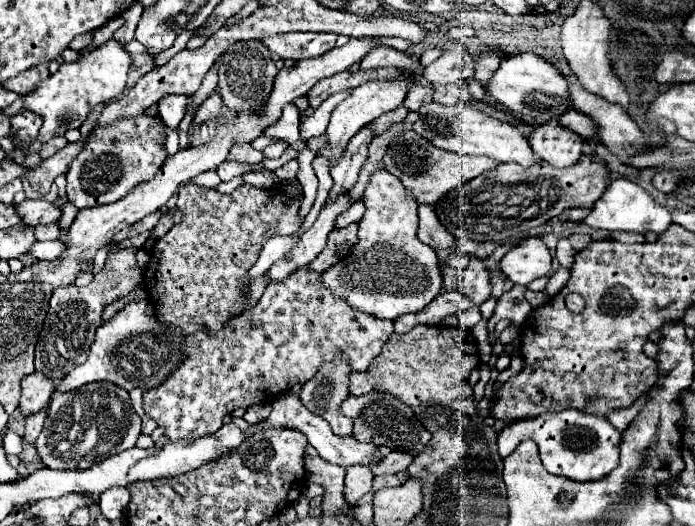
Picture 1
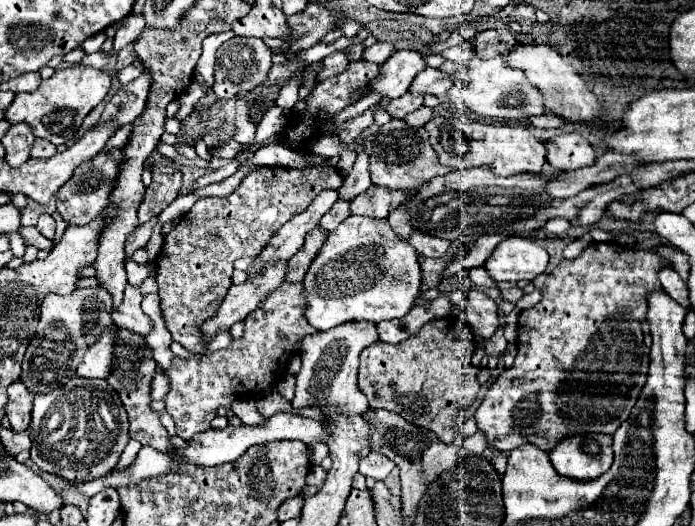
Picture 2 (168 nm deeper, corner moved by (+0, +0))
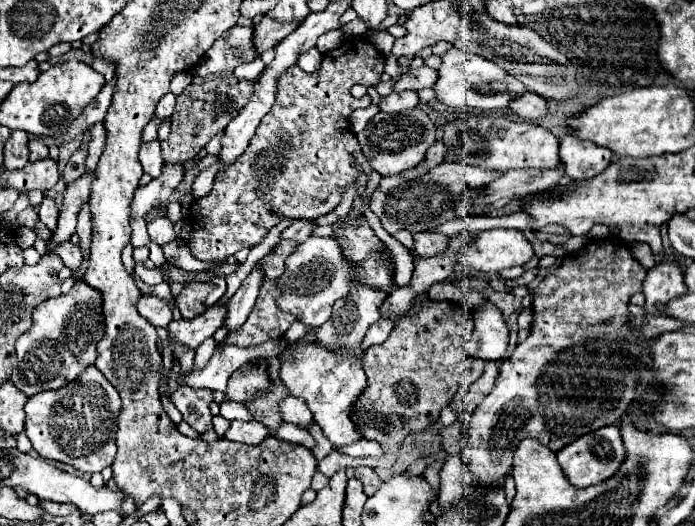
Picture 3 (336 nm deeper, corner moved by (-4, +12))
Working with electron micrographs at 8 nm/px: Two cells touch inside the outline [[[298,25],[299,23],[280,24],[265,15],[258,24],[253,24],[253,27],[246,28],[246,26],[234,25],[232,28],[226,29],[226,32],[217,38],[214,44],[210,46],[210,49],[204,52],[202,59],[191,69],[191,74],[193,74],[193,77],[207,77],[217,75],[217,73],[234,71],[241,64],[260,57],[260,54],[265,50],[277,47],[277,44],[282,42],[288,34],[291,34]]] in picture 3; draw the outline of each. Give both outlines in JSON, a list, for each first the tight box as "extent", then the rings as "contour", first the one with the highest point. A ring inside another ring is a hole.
[{"extent":[253,16,299,57],"contour":[[[263,16],[258,24],[253,24],[253,45],[256,57],[260,57],[265,50],[277,47],[288,34],[298,27],[299,23],[280,24],[269,16]]]},{"extent":[191,25,254,77],"contour":[[[234,25],[226,29],[204,52],[202,59],[191,69],[194,76],[207,77],[234,71],[236,67],[254,60],[253,27]]]}]

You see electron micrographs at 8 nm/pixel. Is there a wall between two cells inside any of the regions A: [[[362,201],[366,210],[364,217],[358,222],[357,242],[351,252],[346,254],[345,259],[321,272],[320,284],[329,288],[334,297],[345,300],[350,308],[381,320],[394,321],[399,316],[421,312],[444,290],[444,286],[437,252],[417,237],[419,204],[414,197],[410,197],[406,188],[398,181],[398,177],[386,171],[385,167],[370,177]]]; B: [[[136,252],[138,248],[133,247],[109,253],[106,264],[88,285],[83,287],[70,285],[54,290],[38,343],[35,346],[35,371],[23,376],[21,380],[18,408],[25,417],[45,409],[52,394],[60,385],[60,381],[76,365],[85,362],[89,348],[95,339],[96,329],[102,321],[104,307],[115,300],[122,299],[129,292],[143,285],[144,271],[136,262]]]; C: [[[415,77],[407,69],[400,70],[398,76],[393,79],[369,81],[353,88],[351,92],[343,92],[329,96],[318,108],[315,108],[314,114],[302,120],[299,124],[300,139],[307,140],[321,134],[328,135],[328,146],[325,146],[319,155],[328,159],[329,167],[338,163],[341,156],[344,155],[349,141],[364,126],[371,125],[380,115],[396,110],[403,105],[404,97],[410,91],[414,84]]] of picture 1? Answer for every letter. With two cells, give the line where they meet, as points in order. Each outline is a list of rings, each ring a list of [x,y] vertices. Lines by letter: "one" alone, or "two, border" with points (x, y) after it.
A: one
B: two, border (35, 371), (40, 371), (47, 376), (52, 381), (52, 386), (55, 390)
C: two, border (349, 92), (332, 110), (325, 133)

